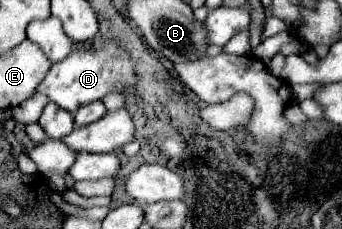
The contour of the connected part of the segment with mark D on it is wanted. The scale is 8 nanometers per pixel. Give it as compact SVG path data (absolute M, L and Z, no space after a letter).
M109 42L107 46L101 48L101 56L85 56L83 52L75 50L63 62L51 66L51 70L47 72L43 82L37 86L37 92L45 94L57 106L61 106L69 112L77 112L81 106L101 100L107 92L111 92L111 90L125 92L133 84L135 84L135 76L133 76L133 64L131 64L129 56L121 50L119 44Z

